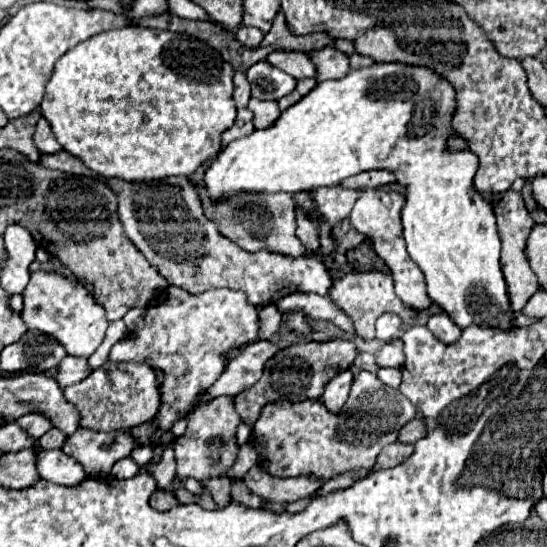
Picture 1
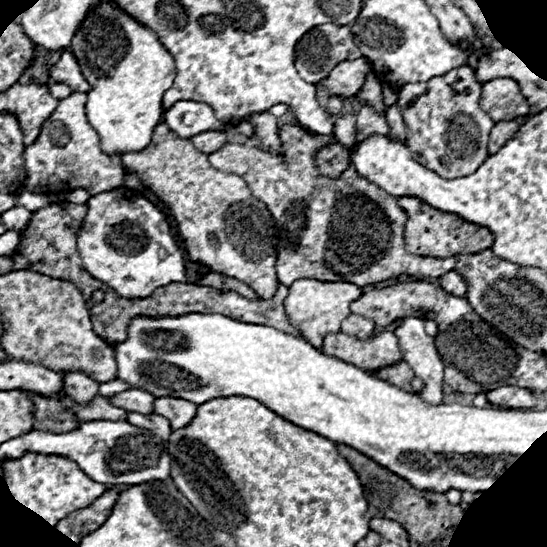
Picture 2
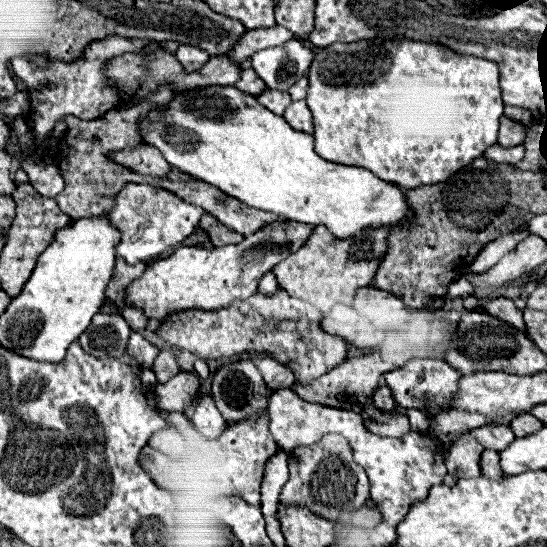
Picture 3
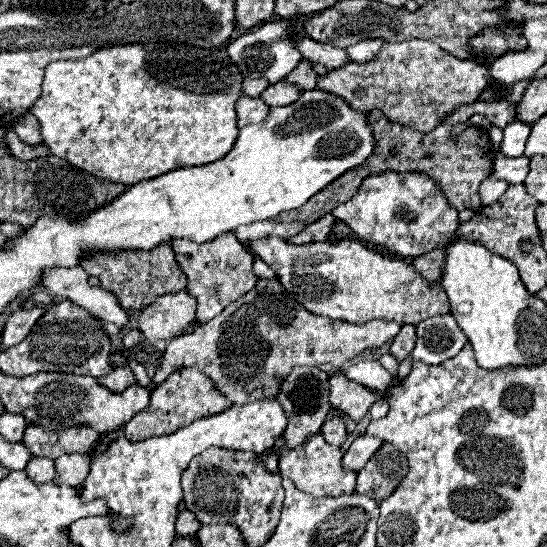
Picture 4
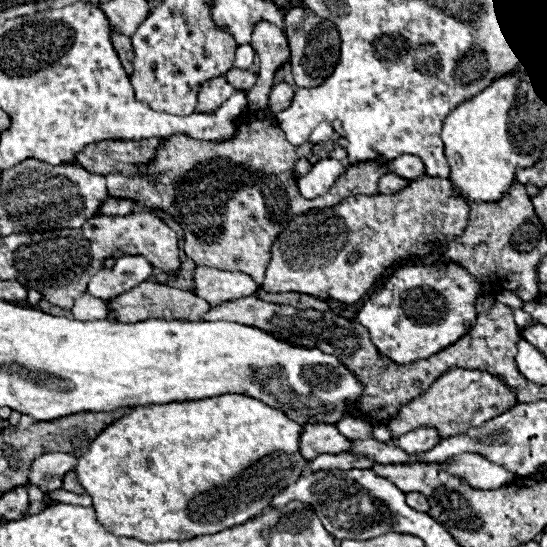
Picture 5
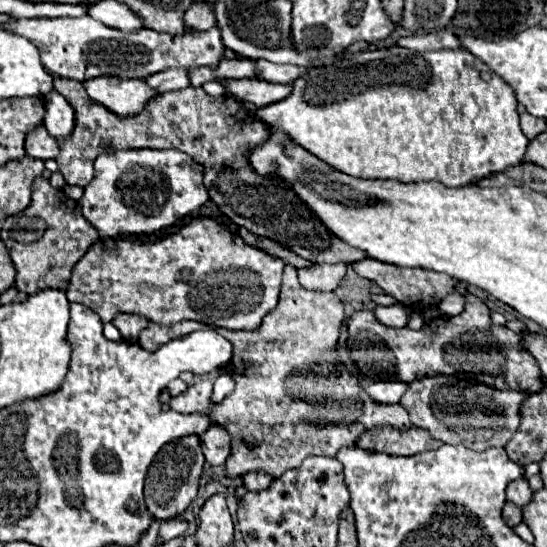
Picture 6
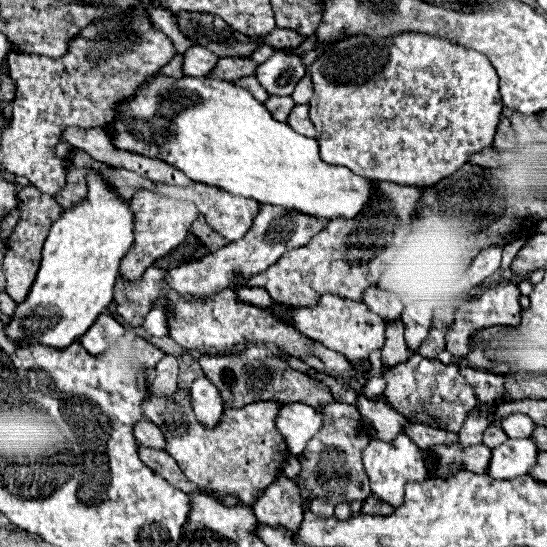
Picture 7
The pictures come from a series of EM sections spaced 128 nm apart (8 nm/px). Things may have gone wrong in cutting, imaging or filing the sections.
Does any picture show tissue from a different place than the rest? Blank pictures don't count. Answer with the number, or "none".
none

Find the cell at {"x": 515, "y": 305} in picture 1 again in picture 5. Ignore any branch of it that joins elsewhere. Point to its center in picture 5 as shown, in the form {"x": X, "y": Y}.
{"x": 504, "y": 239}

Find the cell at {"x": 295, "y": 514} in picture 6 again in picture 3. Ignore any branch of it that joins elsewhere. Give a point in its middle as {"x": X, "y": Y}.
{"x": 324, "y": 477}

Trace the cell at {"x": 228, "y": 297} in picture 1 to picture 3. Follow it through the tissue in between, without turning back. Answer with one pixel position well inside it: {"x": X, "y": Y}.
{"x": 343, "y": 321}

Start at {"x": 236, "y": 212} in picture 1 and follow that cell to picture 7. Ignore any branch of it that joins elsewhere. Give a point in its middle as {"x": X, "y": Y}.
{"x": 274, "y": 231}

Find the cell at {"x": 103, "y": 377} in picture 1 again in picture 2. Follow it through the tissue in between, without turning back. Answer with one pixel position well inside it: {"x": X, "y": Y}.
{"x": 452, "y": 282}

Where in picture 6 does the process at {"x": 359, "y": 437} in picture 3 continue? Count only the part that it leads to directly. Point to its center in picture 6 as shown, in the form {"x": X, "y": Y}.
{"x": 430, "y": 525}

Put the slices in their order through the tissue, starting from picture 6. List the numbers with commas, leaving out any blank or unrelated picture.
6, 5, 2, 4, 3, 7, 1

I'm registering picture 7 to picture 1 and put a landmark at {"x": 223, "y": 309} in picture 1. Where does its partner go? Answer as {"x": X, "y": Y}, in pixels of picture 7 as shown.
{"x": 323, "y": 309}

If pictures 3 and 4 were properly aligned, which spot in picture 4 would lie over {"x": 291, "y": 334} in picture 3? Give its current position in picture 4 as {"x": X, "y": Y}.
{"x": 255, "y": 334}

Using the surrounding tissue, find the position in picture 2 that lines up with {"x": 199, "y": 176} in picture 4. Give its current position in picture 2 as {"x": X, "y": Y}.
{"x": 266, "y": 395}

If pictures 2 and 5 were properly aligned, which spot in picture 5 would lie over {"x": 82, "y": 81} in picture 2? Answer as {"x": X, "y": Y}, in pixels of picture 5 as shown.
{"x": 525, "y": 173}

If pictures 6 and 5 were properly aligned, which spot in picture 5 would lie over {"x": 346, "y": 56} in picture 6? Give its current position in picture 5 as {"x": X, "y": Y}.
{"x": 266, "y": 503}

